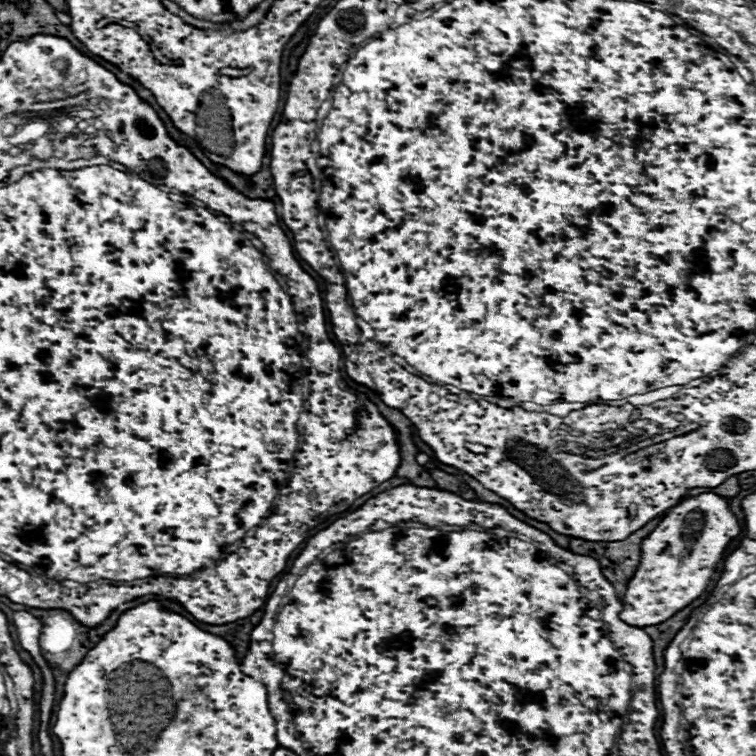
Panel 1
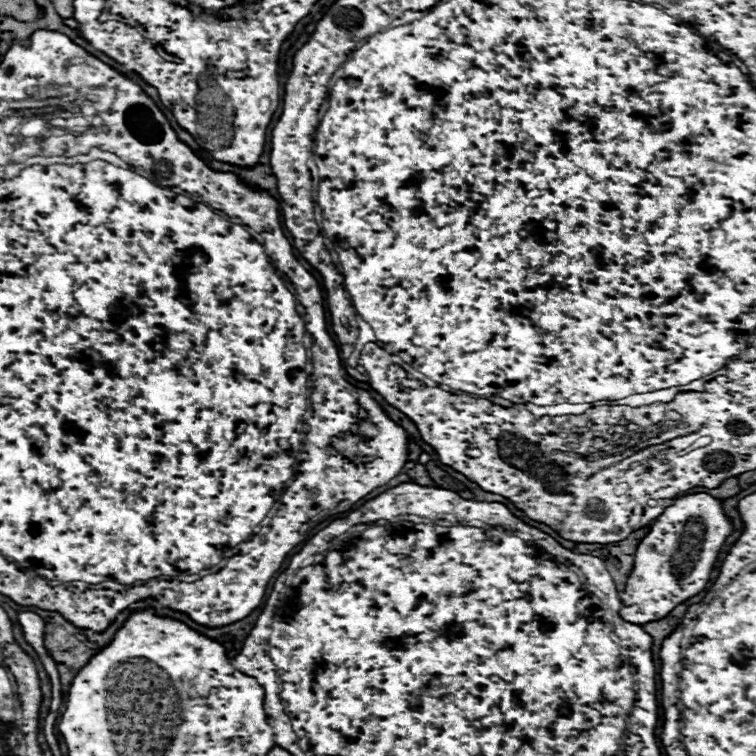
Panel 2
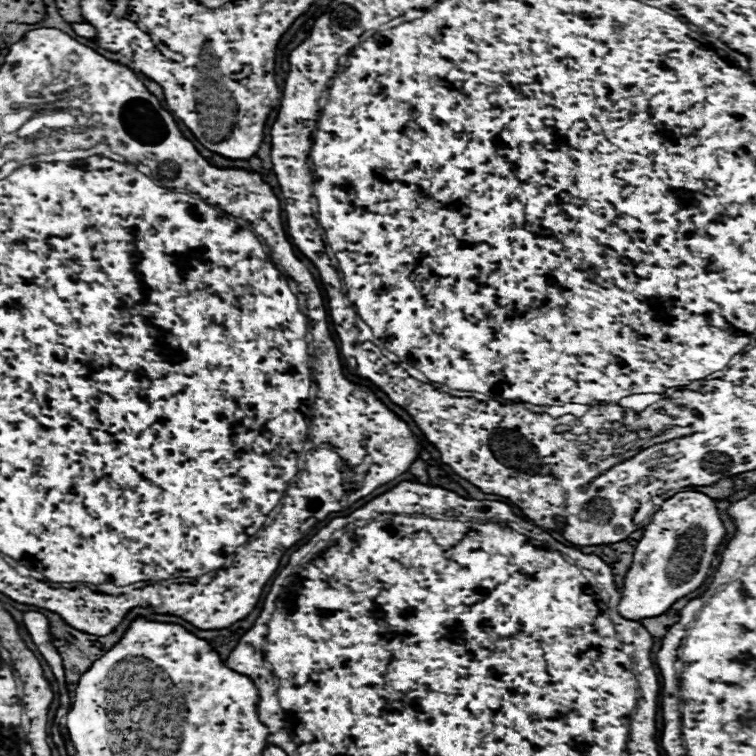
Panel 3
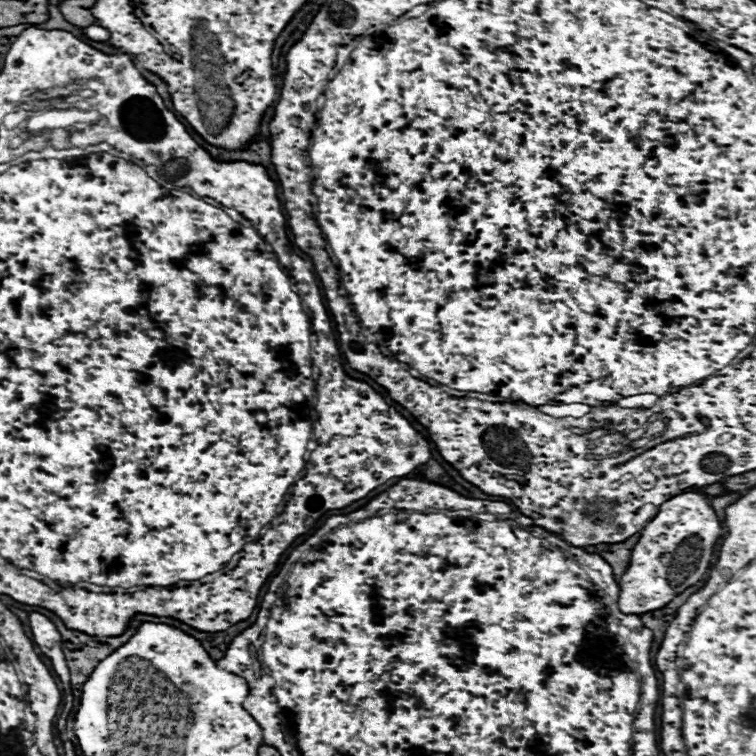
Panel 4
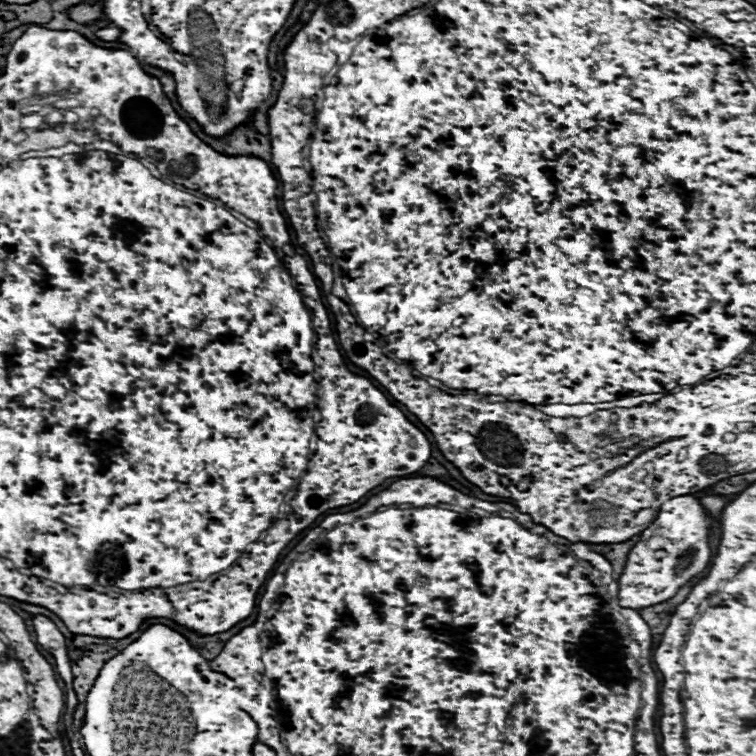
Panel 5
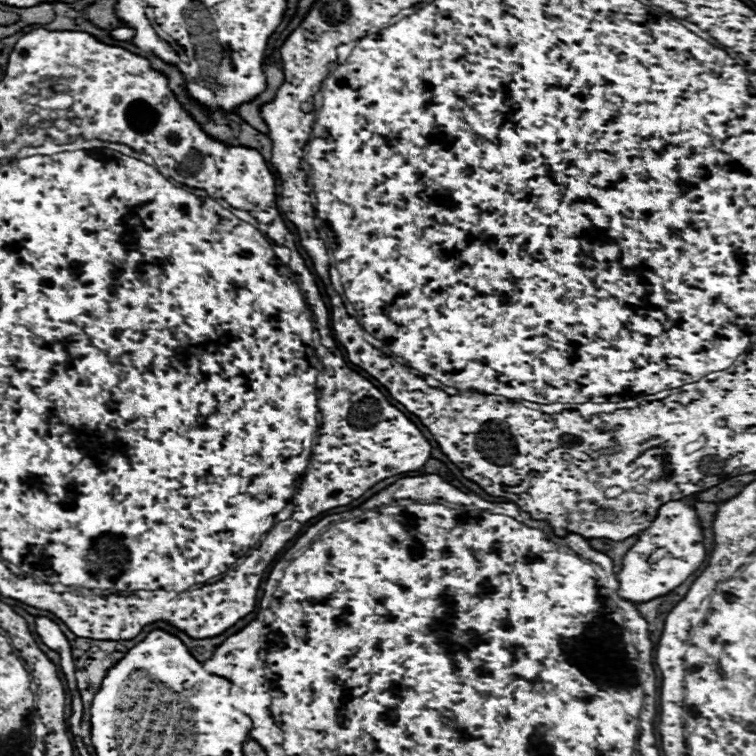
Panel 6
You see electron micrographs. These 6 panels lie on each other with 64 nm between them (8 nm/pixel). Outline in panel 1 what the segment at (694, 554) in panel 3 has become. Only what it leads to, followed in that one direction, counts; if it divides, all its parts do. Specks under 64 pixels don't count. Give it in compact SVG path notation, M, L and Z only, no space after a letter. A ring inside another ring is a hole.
M704 492L680 500L642 542L642 562L622 596L624 610L620 612L620 618L638 628L666 622L674 612L688 606L706 590L716 562L722 558L730 540L738 534L740 526L730 512L726 498Z

